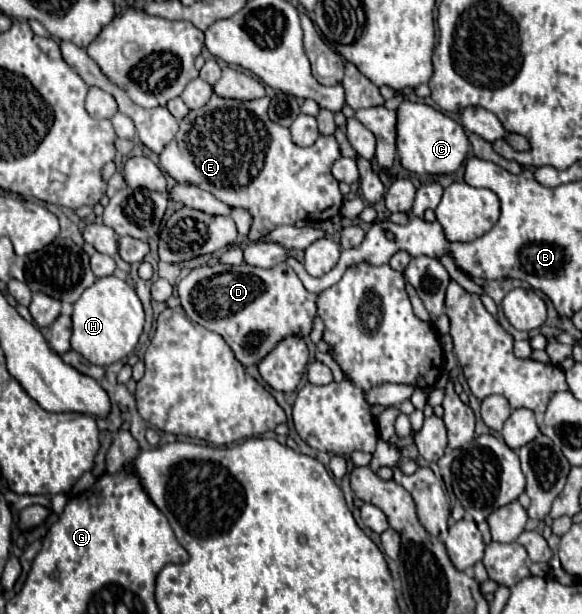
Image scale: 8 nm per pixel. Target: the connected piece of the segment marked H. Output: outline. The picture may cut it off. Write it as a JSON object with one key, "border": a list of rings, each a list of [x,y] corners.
{"border":[[[115,275],[109,277],[101,277],[97,279],[89,289],[85,289],[85,293],[75,301],[75,309],[73,309],[73,335],[71,335],[71,349],[75,349],[79,355],[83,355],[87,361],[91,361],[93,365],[111,365],[115,361],[123,361],[137,345],[139,335],[143,331],[143,321],[145,321],[145,313],[141,307],[141,301],[135,293],[135,289],[131,285],[127,285],[121,279],[111,279]]]}

